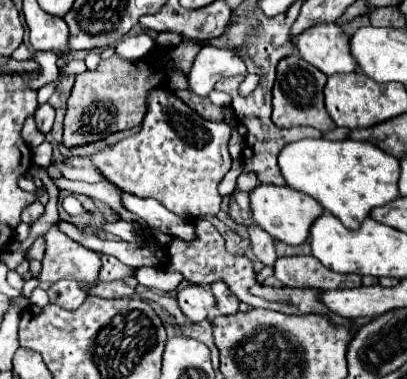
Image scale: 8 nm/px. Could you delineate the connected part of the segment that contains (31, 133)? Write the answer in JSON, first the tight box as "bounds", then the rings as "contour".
{"bounds":[22,115,45,142],"contour":[[[31,115],[25,122],[22,129],[22,137],[26,142],[44,142],[45,134],[36,126],[34,115]]]}

